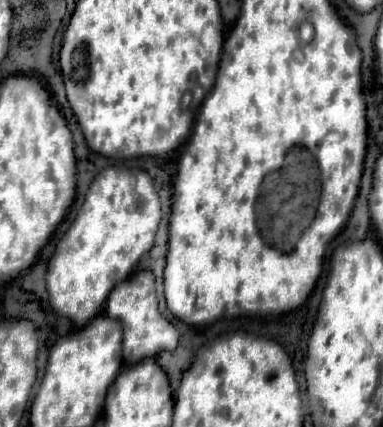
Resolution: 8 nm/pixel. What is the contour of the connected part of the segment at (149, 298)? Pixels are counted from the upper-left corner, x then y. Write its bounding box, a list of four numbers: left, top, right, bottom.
[105,270,179,364]

